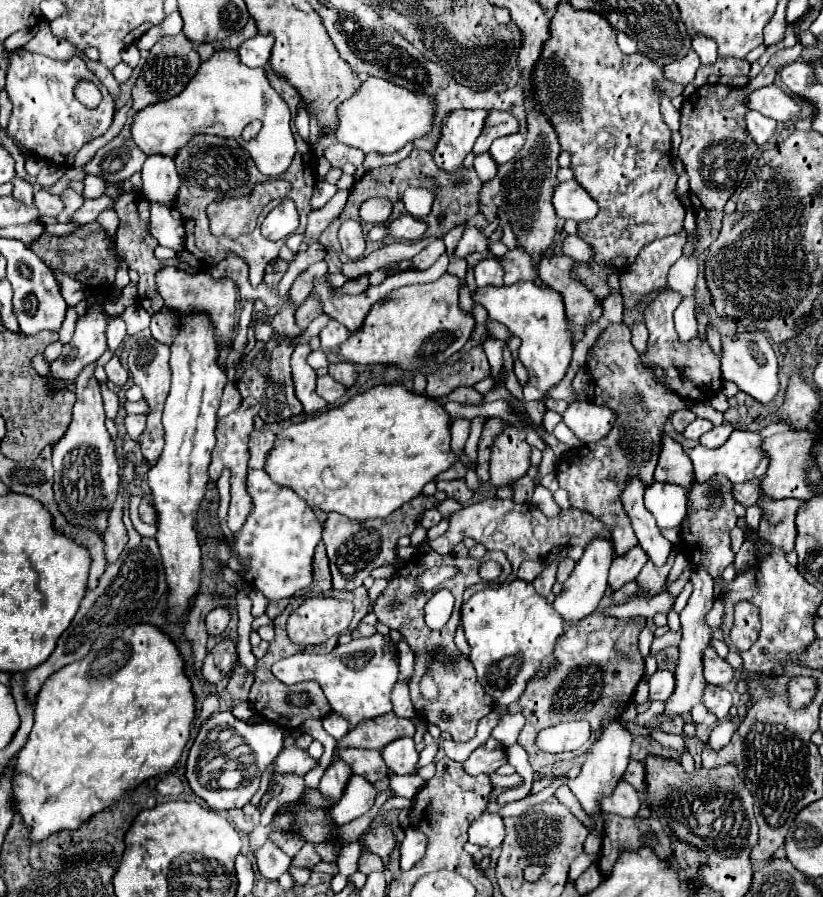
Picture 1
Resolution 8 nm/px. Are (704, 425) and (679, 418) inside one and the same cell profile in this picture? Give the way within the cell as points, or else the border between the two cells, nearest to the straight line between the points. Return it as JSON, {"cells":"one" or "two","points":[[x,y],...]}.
{"cells":"two","points":[[682,435],[683,431],[685,430],[685,427],[687,427],[689,423],[692,423],[696,418]]}

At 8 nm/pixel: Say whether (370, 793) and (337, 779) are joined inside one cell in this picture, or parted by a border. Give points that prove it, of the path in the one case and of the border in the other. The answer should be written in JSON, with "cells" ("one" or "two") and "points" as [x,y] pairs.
{"cells":"two","points":[[330,808],[333,808],[341,800],[348,780],[354,774]]}

